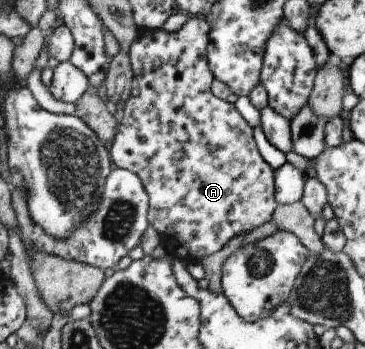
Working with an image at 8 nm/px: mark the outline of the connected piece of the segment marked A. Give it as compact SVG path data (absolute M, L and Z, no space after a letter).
M194 16L191 18L181 30L177 32L165 32L163 29L144 30L138 36L137 40L131 46L130 58L127 64L134 72L136 77L139 95L129 98L125 104L124 117L120 123L120 130L113 144L110 145L110 156L116 167L120 167L134 174L137 174L144 183L145 190L150 198L149 222L158 234L163 238L163 244L173 250L176 257L195 258L195 261L203 260L209 256L215 255L215 252L220 252L239 234L245 234L260 228L263 224L271 223L271 218L277 210L279 202L276 198L276 170L273 170L263 156L259 154L257 142L255 142L255 134L251 124L239 112L237 106L229 104L225 100L220 100L211 92L211 84L213 84L214 76L210 71L209 66L209 36L211 34L211 24L207 22L205 16Z

